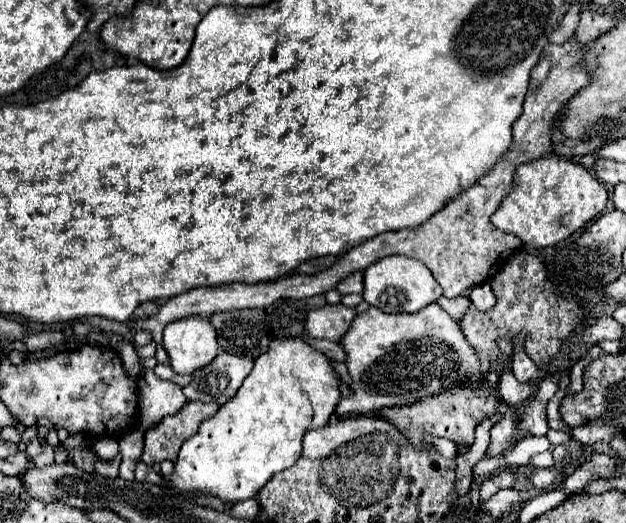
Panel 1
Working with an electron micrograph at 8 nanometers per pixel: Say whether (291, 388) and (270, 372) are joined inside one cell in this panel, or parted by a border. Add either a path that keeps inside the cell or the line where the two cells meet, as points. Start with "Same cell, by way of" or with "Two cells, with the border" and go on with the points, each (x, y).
Same cell, by way of (278, 381)

